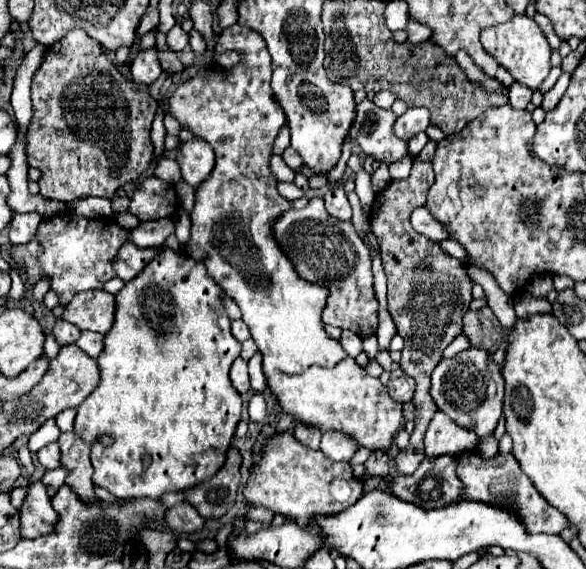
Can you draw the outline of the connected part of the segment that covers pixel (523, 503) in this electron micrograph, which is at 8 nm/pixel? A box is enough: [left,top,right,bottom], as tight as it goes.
[458,451,570,533]

